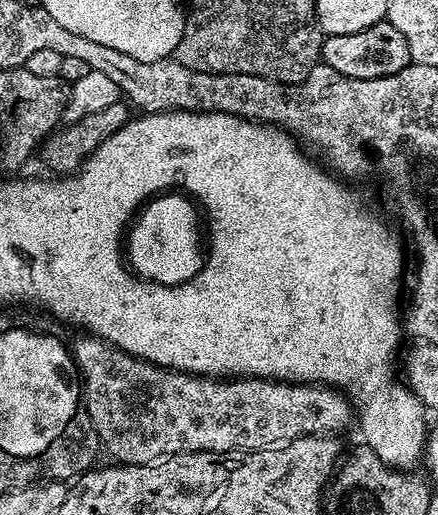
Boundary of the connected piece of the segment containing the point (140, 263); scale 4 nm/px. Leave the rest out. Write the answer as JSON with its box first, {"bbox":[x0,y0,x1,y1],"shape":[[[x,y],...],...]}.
{"bbox":[127,191,203,285],"shape":[[[166,191],[152,198],[140,210],[127,233],[127,261],[132,272],[142,281],[154,281],[157,285],[187,283],[203,264],[201,229],[203,233],[198,206],[188,196]]]}

